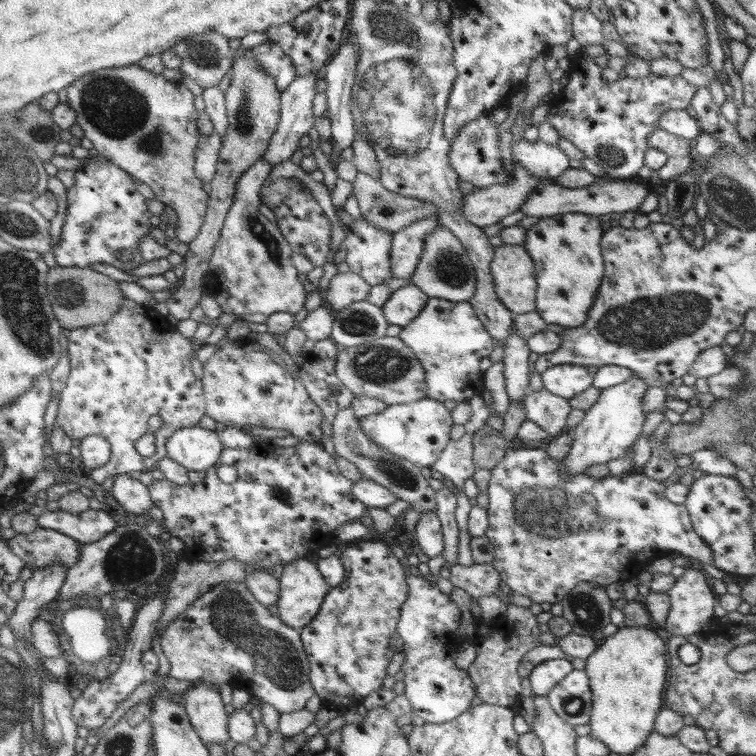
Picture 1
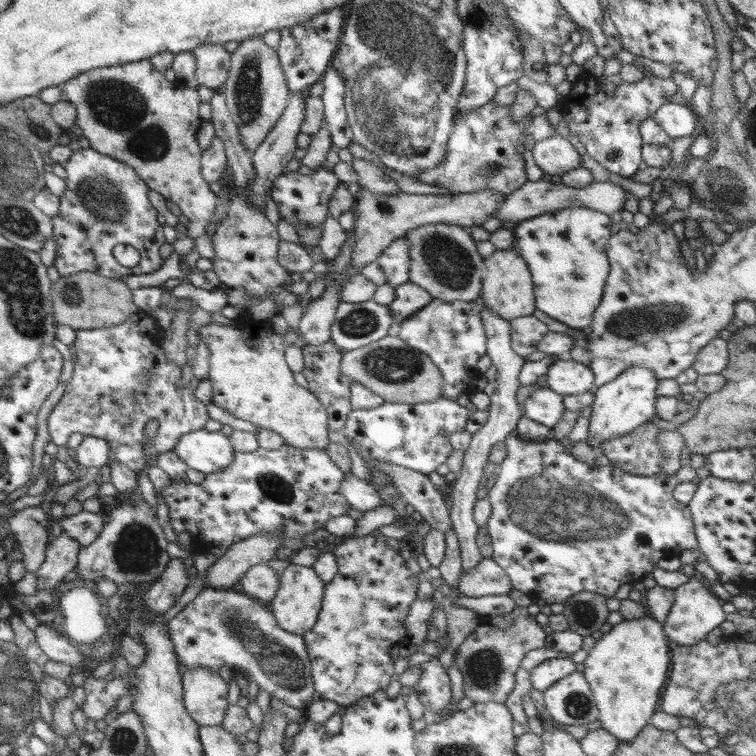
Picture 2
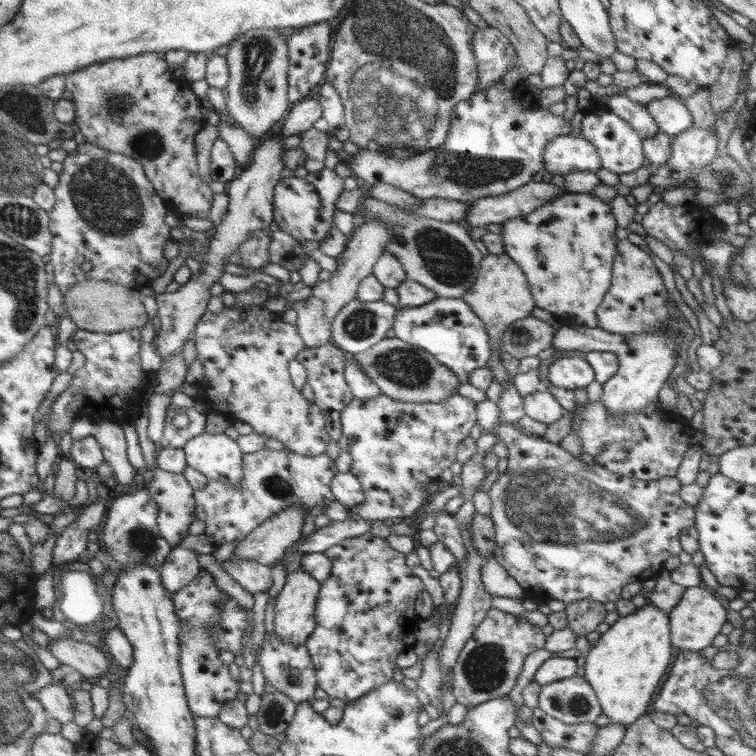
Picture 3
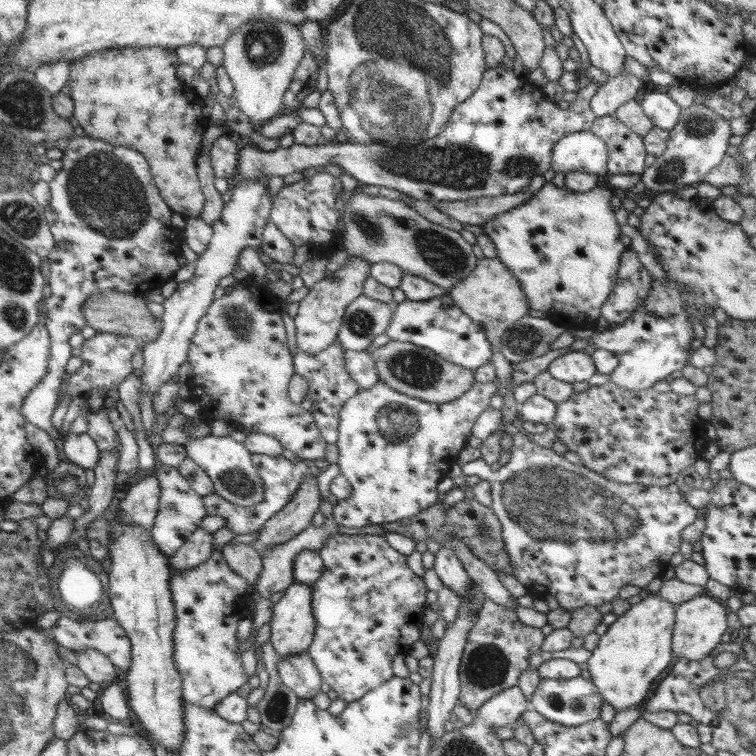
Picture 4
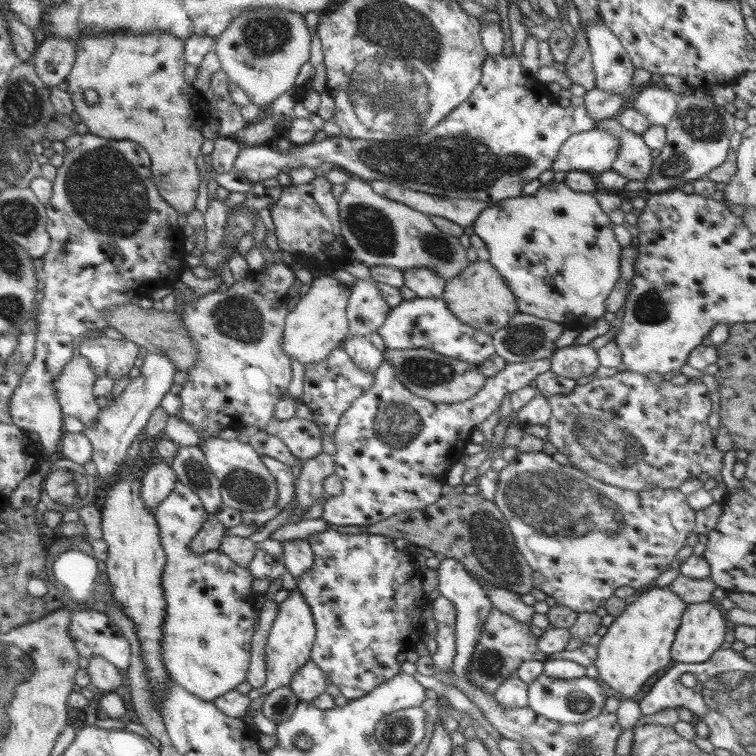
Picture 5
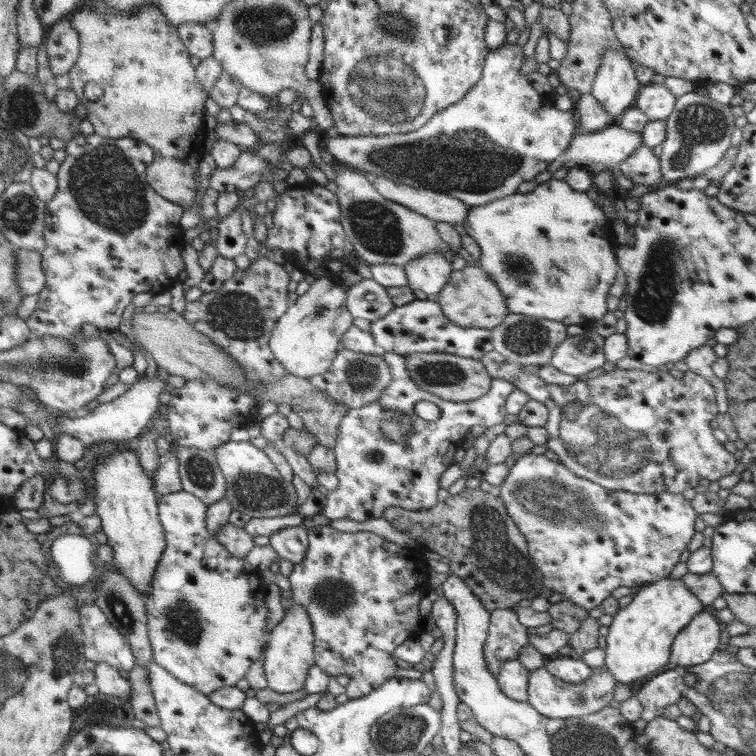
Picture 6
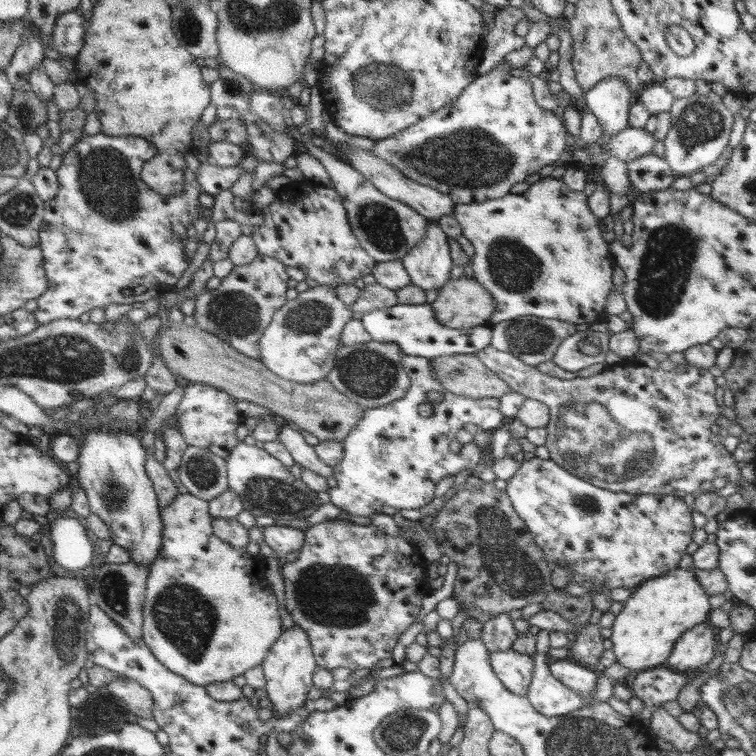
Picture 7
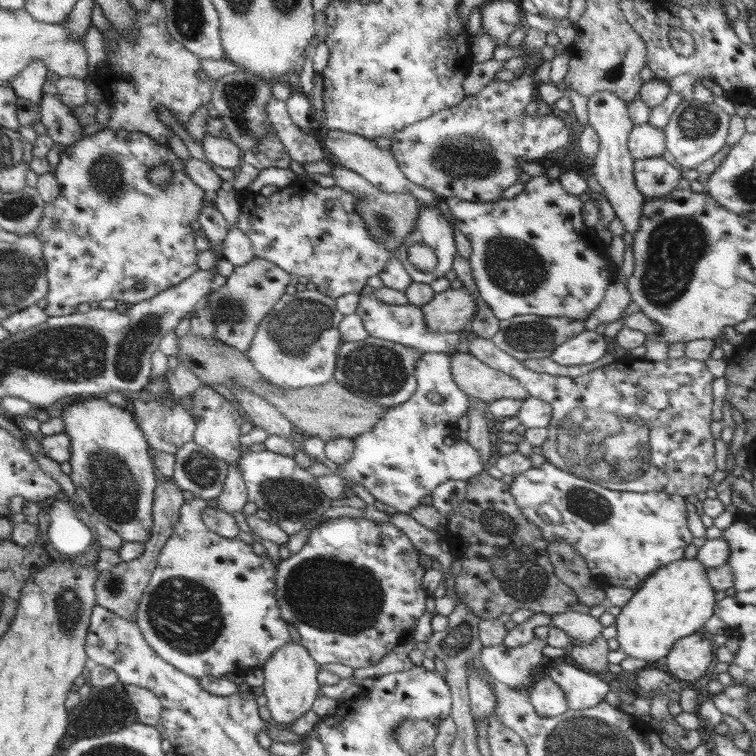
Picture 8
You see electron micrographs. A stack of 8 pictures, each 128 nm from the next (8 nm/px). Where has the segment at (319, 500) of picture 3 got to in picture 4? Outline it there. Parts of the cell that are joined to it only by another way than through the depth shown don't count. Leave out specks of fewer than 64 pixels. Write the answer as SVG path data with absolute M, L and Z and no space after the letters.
M251 454L252 464L258 470L258 476L264 482L264 499L260 503L248 507L236 505L216 494L208 494L202 497L206 512L208 515L220 516L226 522L226 528L230 530L232 536L238 534L252 534L258 532L265 525L268 519L272 518L283 506L286 506L294 496L294 492L298 490L302 478L314 478L320 475L331 464L325 459L321 458L318 461L309 461L298 458L296 463L291 462L284 456L267 456L266 454Z

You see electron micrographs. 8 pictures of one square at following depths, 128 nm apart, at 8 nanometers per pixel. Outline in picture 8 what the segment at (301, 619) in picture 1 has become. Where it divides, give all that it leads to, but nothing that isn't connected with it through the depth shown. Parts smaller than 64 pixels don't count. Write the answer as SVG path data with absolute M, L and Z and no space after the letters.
M290 641L274 651L261 669L265 678L263 694L270 710L270 720L290 730L290 725L308 712L318 697L317 692L320 688L317 680L318 664L302 643Z

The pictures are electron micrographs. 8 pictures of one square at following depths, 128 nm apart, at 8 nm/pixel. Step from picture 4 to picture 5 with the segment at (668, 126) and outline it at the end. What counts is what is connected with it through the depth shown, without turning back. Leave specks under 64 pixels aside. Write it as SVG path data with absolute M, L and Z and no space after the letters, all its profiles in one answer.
M645 86L635 93L629 106L638 110L652 125L666 126L677 110L677 95L659 86Z

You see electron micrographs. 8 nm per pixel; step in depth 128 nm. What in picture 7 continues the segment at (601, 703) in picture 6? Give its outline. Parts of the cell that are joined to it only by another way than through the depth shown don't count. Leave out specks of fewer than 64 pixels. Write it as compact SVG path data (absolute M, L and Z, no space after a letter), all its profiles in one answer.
M542 630L538 632L536 638L536 654L533 656L534 669L532 669L532 680L527 692L528 700L530 704L540 713L546 717L558 717L573 713L574 710L580 710L580 708L586 708L586 706L592 706L594 702L607 702L608 698L612 698L612 686L618 682L627 682L631 678L630 670L626 670L624 666L620 666L618 662L612 664L612 666L606 667L603 671L598 673L598 679L596 679L596 685L594 690L596 693L592 697L582 697L580 693L568 688L564 683L560 682L549 669L549 664L545 662L546 655L550 650L549 645L549 630Z

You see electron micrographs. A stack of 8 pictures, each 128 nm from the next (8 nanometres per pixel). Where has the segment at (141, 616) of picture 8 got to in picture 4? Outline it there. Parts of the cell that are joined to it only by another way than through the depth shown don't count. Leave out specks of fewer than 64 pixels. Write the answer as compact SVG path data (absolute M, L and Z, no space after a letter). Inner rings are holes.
M157 462L154 473L158 478L158 484L160 484L160 504L150 535L160 552L169 558L176 554L178 548L200 526L202 518L208 512L206 512L202 496L196 494L196 491L192 489L188 480L180 474L178 469ZM220 552L212 561L198 564L194 568L186 568L180 574L171 570L170 591L174 601L174 613L176 613L176 628L174 628L174 665L182 675L182 690L185 702L190 702L198 708L213 708L226 698L228 694L234 694L240 686L248 682L249 676L243 669L242 658L238 648L237 632L238 620L250 617L252 599L247 590L249 585L230 570L226 560L221 560Z

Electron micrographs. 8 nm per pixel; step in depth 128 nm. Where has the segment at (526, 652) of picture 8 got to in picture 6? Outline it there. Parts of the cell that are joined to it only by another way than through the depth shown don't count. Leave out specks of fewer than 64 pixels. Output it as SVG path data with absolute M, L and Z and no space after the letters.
M519 659L506 660L498 672L497 682L500 690L516 702L527 702L528 674L528 668L524 668Z

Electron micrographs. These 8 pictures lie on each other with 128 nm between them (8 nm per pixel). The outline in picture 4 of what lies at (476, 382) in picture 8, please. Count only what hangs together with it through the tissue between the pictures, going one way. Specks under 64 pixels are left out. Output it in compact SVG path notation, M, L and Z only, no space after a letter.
M390 340L388 344L368 350L371 360L374 362L379 382L388 389L396 390L400 394L406 394L412 398L418 398L424 402L442 404L460 398L475 384L473 372L460 366L451 364L430 350L415 346L410 342L395 342Z

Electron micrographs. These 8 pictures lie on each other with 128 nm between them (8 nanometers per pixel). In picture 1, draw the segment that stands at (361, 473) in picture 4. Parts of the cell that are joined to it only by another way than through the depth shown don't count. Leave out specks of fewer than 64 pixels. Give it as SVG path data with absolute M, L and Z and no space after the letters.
M428 397L401 405L387 405L386 410L358 421L372 442L420 468L430 467L436 462L450 440L450 428L454 424L451 411L443 402Z

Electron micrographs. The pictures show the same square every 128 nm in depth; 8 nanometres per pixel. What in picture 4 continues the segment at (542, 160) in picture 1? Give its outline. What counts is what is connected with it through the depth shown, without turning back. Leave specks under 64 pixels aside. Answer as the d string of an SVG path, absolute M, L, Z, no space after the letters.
M590 131L573 132L560 138L552 149L551 167L555 172L582 171L607 174L608 148Z

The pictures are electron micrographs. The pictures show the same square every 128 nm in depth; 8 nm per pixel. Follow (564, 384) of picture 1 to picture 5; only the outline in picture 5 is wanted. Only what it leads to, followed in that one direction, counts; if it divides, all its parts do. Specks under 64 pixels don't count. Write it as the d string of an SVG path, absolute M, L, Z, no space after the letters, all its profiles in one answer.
M588 345L566 346L556 349L550 358L550 371L558 377L572 378L576 381L596 373L600 365L596 350Z

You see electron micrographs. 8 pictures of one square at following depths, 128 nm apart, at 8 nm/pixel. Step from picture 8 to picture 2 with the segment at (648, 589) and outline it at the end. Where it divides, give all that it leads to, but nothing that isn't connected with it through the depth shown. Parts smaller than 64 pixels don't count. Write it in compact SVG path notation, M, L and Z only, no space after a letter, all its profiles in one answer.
M649 614L638 620L622 620L603 634L589 651L582 673L596 700L597 719L619 742L632 742L650 722L666 682L670 655L662 624Z

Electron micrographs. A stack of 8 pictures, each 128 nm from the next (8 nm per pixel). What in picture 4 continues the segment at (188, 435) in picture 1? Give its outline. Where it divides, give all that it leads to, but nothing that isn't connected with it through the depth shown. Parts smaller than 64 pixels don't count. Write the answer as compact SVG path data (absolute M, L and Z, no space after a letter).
M208 435L191 440L184 448L187 456L210 476L216 494L244 507L256 505L264 499L264 482L252 464L251 453L246 451L242 443L236 442L229 436Z

